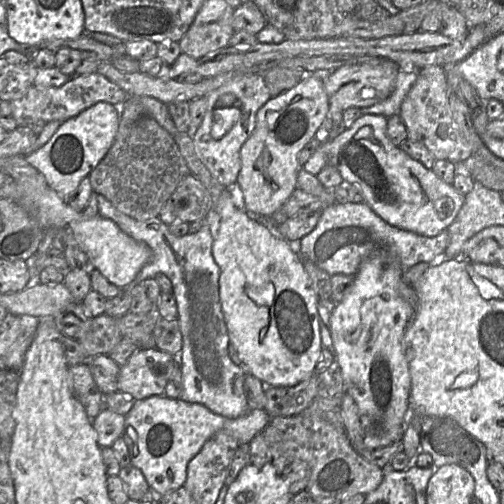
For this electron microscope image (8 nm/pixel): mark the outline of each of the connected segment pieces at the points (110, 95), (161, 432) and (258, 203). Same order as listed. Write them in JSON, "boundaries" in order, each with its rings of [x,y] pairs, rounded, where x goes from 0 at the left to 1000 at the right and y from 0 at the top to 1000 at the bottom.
{"boundaries":[[[[181,145],[157,153],[139,153],[137,161],[119,173],[87,175],[62,173],[46,192],[22,204],[24,226],[36,252],[56,252],[58,248],[85,240],[127,242],[151,232],[181,210],[208,202],[222,210],[240,206],[254,188],[230,167],[218,163],[210,153],[194,145]]],[[[327,784],[266,796],[262,812],[246,825],[242,867],[256,893],[260,923],[280,933],[298,972],[312,984],[363,966],[375,915],[427,859],[442,853],[474,881],[494,881],[522,855],[538,829],[526,812],[492,813],[472,829],[450,829],[423,819],[401,802],[341,792]]],[[[623,149],[597,159],[575,179],[538,192],[512,218],[506,256],[476,298],[478,333],[462,369],[472,415],[482,415],[496,427],[534,431],[569,399],[589,373],[589,347],[601,329],[593,323],[591,306],[625,272],[651,218],[653,196],[643,167]]]]}

